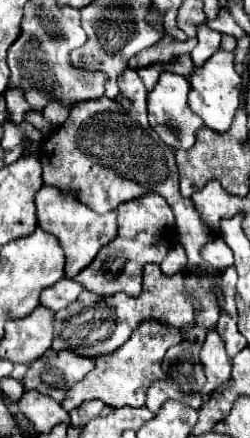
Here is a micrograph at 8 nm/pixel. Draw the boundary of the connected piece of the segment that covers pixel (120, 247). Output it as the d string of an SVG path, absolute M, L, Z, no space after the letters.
M146 193L118 207L118 225L118 237L110 241L104 249L100 249L96 259L88 267L84 267L74 277L74 281L80 281L86 291L100 297L110 297L112 293L126 293L130 297L138 297L142 291L144 265L162 263L174 243L174 215L164 197L160 197L158 193Z

